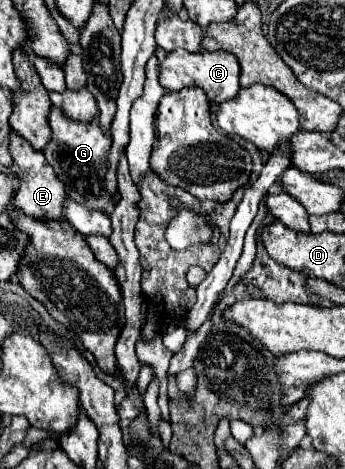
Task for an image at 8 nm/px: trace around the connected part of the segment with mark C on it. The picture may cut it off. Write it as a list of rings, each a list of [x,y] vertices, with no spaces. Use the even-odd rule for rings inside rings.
[[[171,51],[167,53],[167,59],[159,63],[159,83],[167,91],[179,91],[185,87],[201,87],[209,101],[213,103],[223,103],[227,99],[233,99],[233,95],[239,91],[239,61],[235,55],[225,53],[225,51],[199,51],[199,53],[189,53],[189,51]]]

